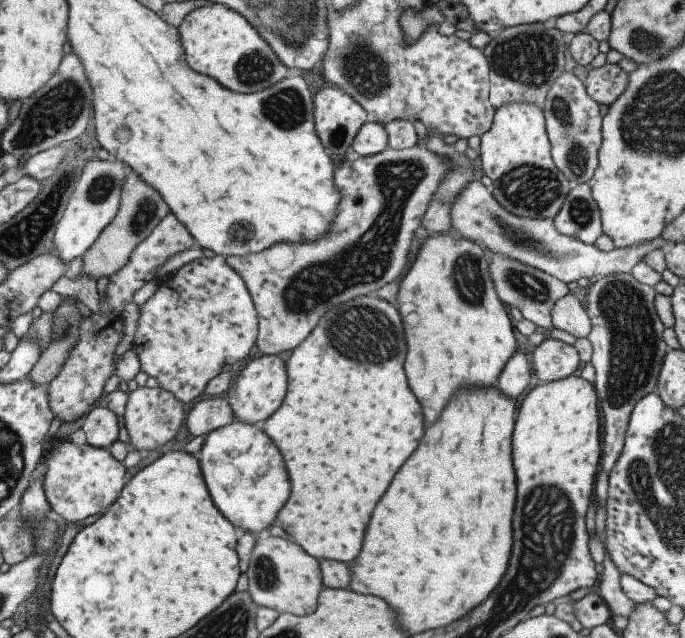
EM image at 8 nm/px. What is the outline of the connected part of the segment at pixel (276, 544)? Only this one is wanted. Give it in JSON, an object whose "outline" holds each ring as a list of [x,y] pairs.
{"outline":[[[268,532],[256,534],[246,576],[249,600],[258,608],[269,608],[279,614],[313,614],[319,591],[323,587],[318,559],[307,554],[297,543],[274,537]]]}

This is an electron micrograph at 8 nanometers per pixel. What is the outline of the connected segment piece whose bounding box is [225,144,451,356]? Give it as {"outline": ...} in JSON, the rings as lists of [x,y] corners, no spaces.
{"outline":[[[417,144],[407,150],[393,150],[387,146],[373,156],[352,156],[333,170],[333,186],[341,200],[337,202],[337,214],[331,220],[329,232],[317,242],[281,242],[279,246],[271,246],[261,252],[225,257],[225,262],[241,277],[251,297],[257,315],[257,350],[265,356],[292,350],[308,336],[329,308],[345,304],[355,296],[371,294],[401,276],[411,250],[413,231],[420,225],[433,192],[441,186],[441,180],[449,170],[451,164],[447,160]]]}

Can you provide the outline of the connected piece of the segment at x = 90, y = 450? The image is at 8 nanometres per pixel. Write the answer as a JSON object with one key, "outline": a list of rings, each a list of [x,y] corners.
{"outline":[[[67,439],[58,440],[43,456],[46,471],[43,474],[43,494],[49,508],[68,522],[79,522],[87,516],[101,514],[115,502],[121,488],[125,486],[125,467],[108,449],[76,445]]]}

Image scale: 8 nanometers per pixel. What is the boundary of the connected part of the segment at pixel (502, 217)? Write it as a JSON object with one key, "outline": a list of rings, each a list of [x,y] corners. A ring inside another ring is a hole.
{"outline":[[[469,181],[467,186],[459,192],[455,202],[449,208],[449,224],[457,230],[464,239],[481,242],[489,252],[507,256],[517,260],[529,268],[534,268],[557,278],[565,284],[613,273],[630,272],[631,268],[641,261],[645,254],[657,248],[666,249],[668,242],[662,236],[657,236],[653,242],[633,244],[629,248],[614,248],[609,252],[601,252],[592,245],[583,244],[575,237],[559,234],[552,219],[549,218],[521,218],[509,214],[501,208],[480,181]]]}

